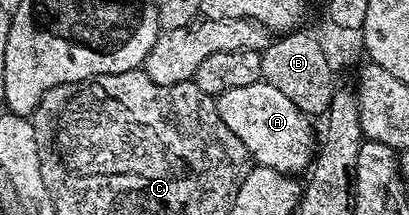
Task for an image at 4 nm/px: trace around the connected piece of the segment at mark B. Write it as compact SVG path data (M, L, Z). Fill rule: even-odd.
M300 28L284 33L261 52L262 81L273 84L273 88L278 88L288 100L293 100L293 104L297 104L303 114L323 116L326 115L337 89L336 75L325 60L322 41L305 31L306 29Z

